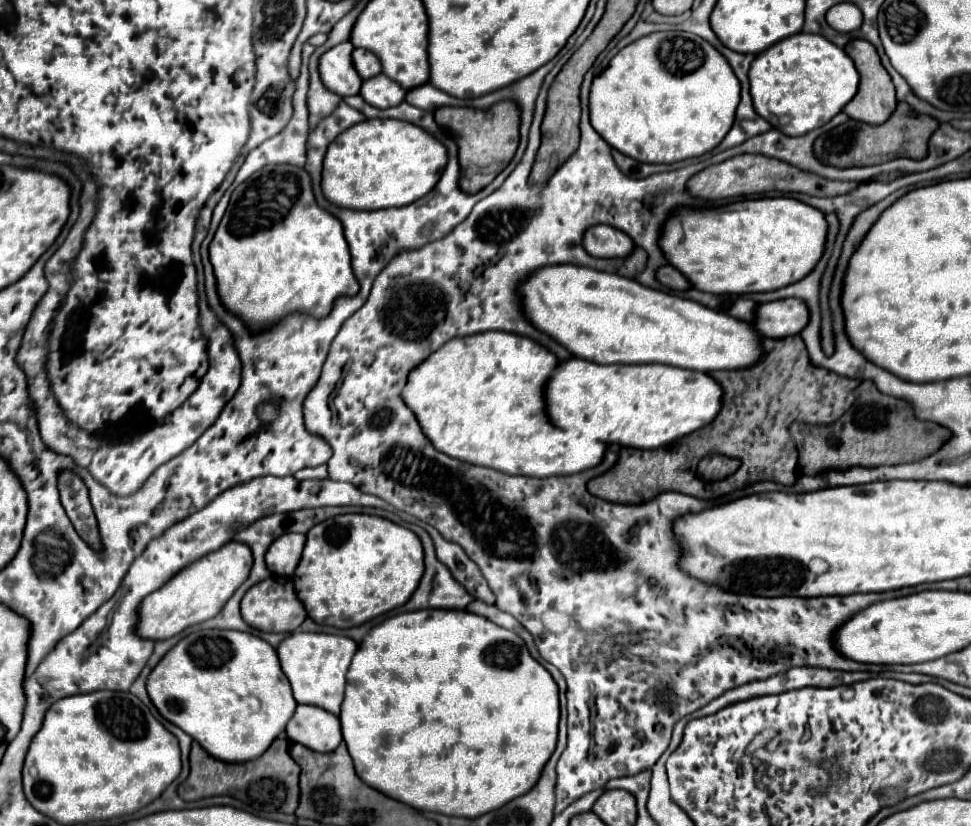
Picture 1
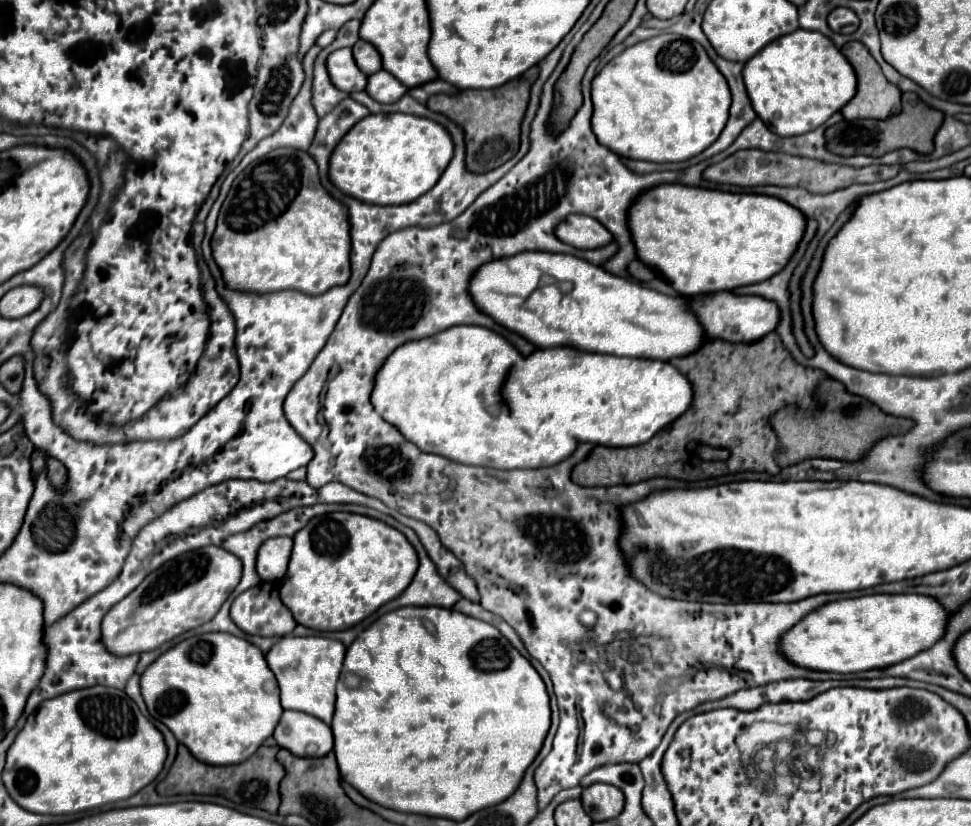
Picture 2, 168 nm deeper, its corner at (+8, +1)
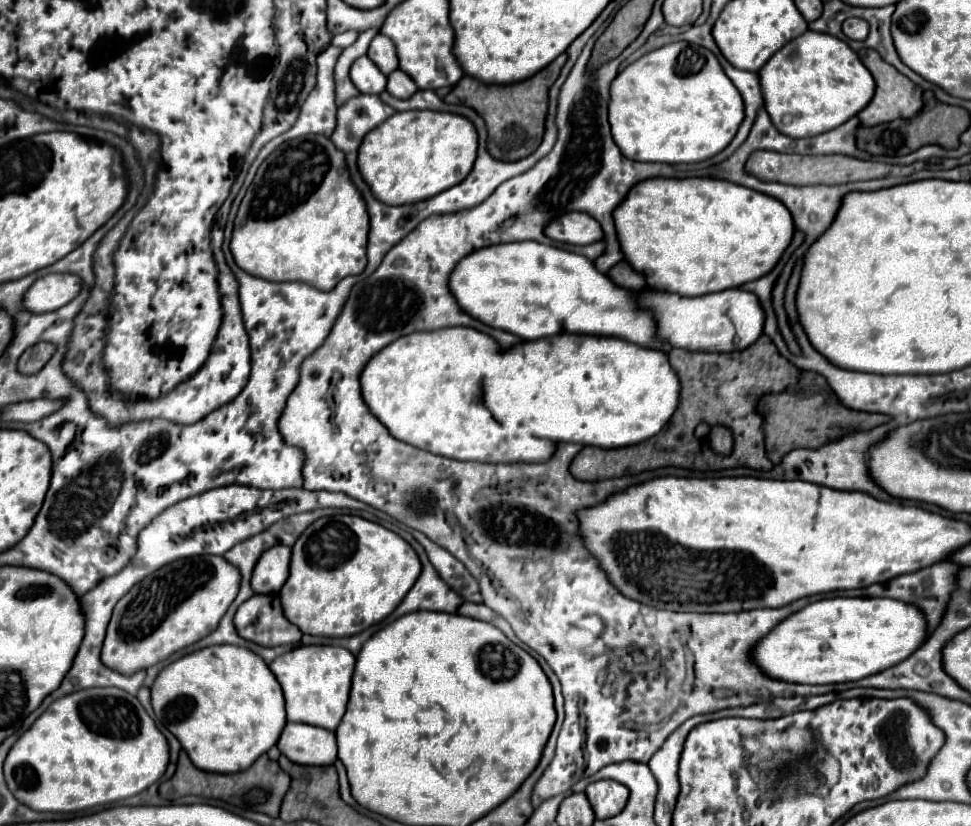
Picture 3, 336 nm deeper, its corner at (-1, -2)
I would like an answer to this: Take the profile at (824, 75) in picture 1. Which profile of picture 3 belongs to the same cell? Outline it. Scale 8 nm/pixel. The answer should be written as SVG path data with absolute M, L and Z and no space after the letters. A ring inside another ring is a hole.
M805 31L797 39L789 41L767 61L767 65L759 71L759 77L761 77L765 109L771 115L773 125L783 135L789 135L793 139L821 135L823 131L843 125L849 117L855 117L861 109L865 109L865 105L869 105L875 93L873 75L869 73L869 69L865 69L859 55L845 41L817 31Z

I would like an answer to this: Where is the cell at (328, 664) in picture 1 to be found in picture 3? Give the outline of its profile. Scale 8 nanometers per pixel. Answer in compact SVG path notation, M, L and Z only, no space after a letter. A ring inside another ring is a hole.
M333 645L297 647L271 661L269 669L273 671L285 695L287 721L307 723L335 731L341 717L345 715L353 667L355 667L355 657L347 649Z

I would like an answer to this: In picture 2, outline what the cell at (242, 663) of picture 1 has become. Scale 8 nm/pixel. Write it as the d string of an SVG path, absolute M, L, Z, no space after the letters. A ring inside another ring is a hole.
M208 632L182 640L158 656L148 670L144 670L140 676L140 688L150 716L164 722L174 732L178 742L188 746L196 760L214 766L240 764L248 760L274 732L284 712L280 706L276 678L272 670L268 670L262 650L244 638L224 632Z

